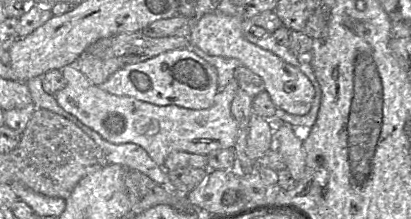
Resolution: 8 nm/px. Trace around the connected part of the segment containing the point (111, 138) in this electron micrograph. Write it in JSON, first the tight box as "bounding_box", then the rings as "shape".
{"bounding_box":[54,65,239,168],"shape":[[[72,65],[61,68],[61,73],[66,86],[56,92],[54,97],[64,111],[110,143],[134,143],[141,146],[162,168],[166,157],[175,151],[208,155],[214,150],[233,148],[235,145],[239,131],[239,124],[231,114],[231,103],[239,89],[235,78],[216,94],[209,108],[192,110],[176,105],[158,106],[133,97],[110,94],[93,84]]]}

